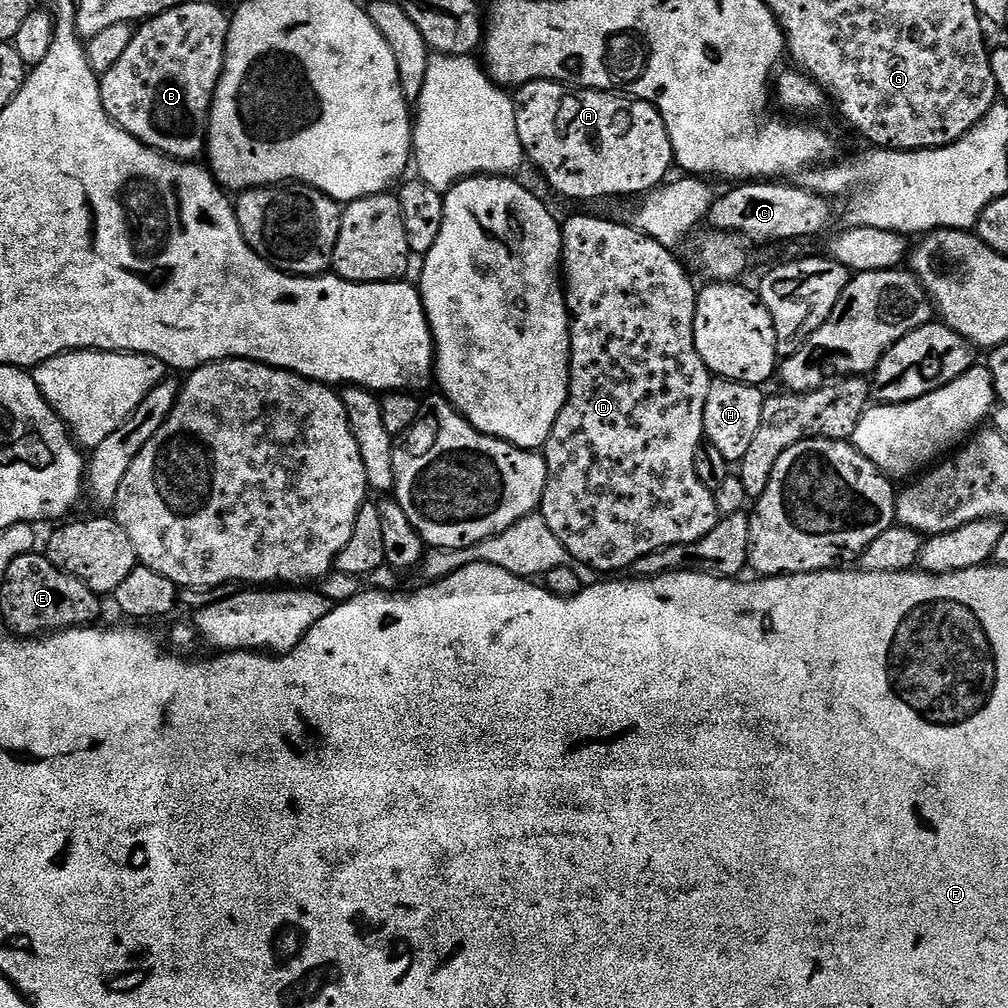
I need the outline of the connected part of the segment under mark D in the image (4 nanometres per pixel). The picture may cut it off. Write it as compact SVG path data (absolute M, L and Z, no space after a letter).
M572 216L568 221L563 221L562 283L566 289L568 314L572 321L572 377L566 406L562 406L562 414L558 414L558 422L554 422L554 430L550 430L550 438L542 449L548 477L538 514L546 518L546 526L550 526L558 542L566 546L569 557L573 561L577 560L577 565L585 564L596 572L604 572L600 574L620 574L623 568L624 571L631 569L638 558L646 558L646 554L654 554L660 548L698 542L706 538L710 530L714 530L721 518L713 489L706 487L702 478L698 478L698 470L694 470L694 454L698 454L698 446L705 443L706 394L710 394L714 379L706 362L702 362L702 354L698 354L698 346L694 342L698 288L692 285L687 270L680 265L673 249L650 238L647 232L640 231L631 223L628 224L603 220L600 216Z

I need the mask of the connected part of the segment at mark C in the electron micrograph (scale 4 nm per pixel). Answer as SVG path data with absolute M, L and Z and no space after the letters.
M740 182L729 188L708 212L711 227L718 232L731 232L749 241L804 240L824 231L832 220L833 201L799 188L795 182Z

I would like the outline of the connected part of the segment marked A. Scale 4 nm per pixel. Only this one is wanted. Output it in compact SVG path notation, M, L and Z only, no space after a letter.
M535 80L520 85L514 103L518 138L524 147L527 163L533 164L544 175L545 182L568 200L600 200L603 196L639 197L661 187L669 179L668 171L673 171L672 143L666 122L662 122L656 107L645 100L615 92L577 90L566 84L555 84L552 80Z

